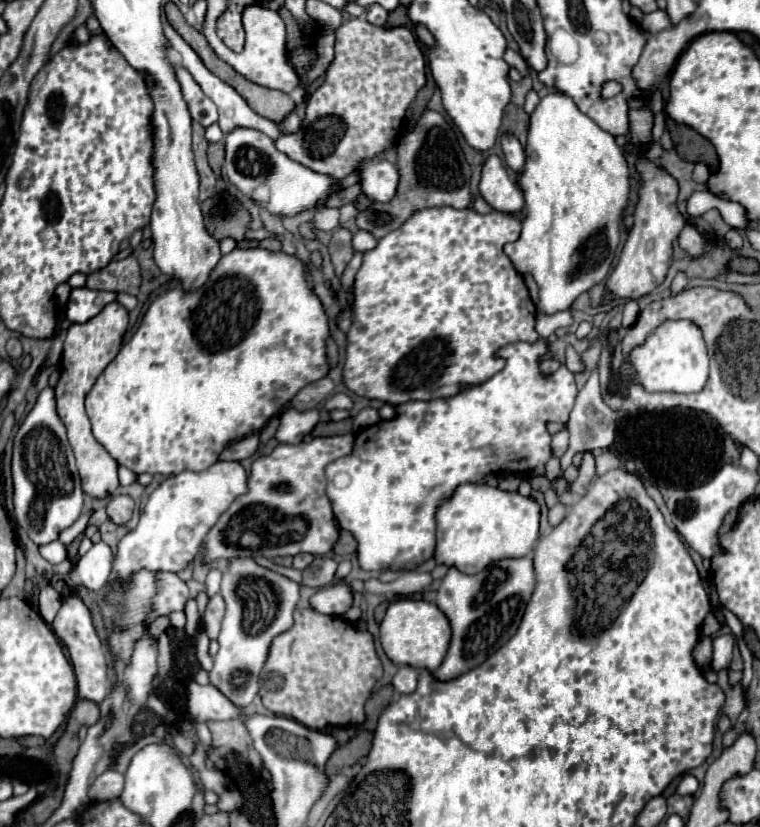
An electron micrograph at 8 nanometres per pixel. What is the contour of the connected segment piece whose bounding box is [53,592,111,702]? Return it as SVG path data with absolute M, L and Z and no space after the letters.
M71 592L63 598L61 610L57 612L55 622L53 622L53 630L55 630L57 638L61 638L65 642L65 646L69 648L71 664L73 664L75 676L77 676L79 698L87 698L87 700L93 700L93 702L105 700L105 696L109 694L109 688L111 688L109 680L107 680L105 654L103 654L101 640L99 640L99 636L95 632L95 626L93 626L93 620L91 620L91 612L77 592Z

